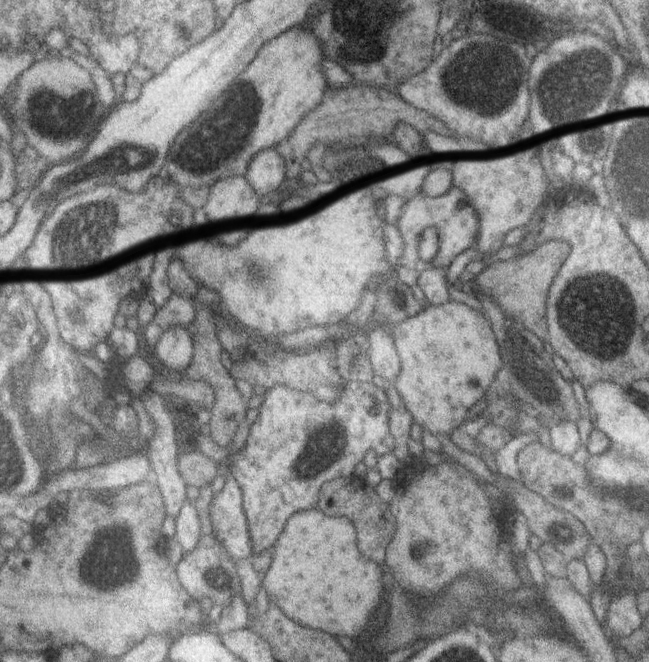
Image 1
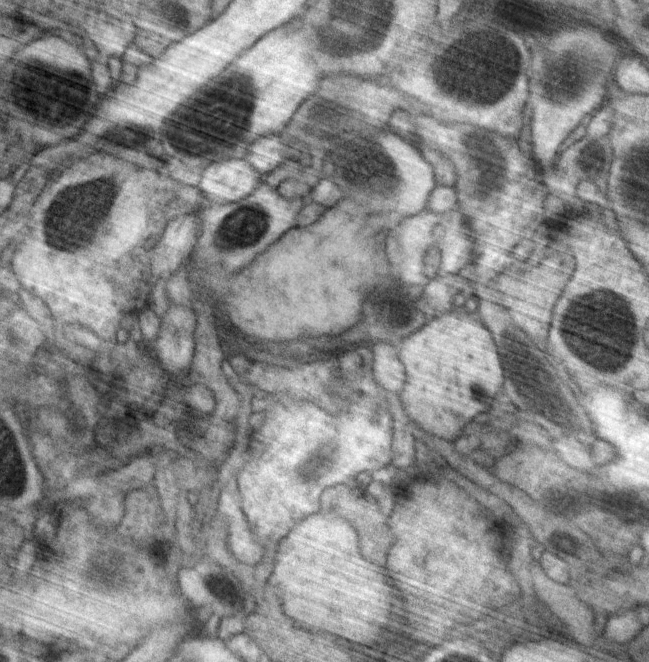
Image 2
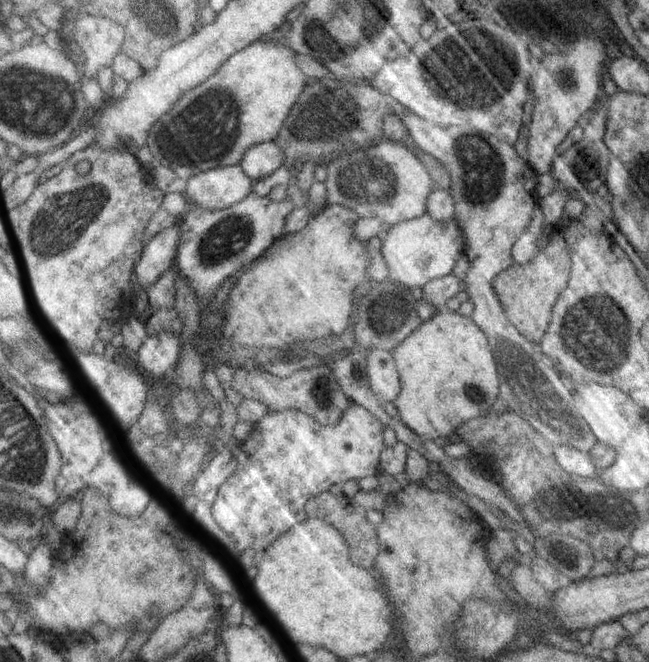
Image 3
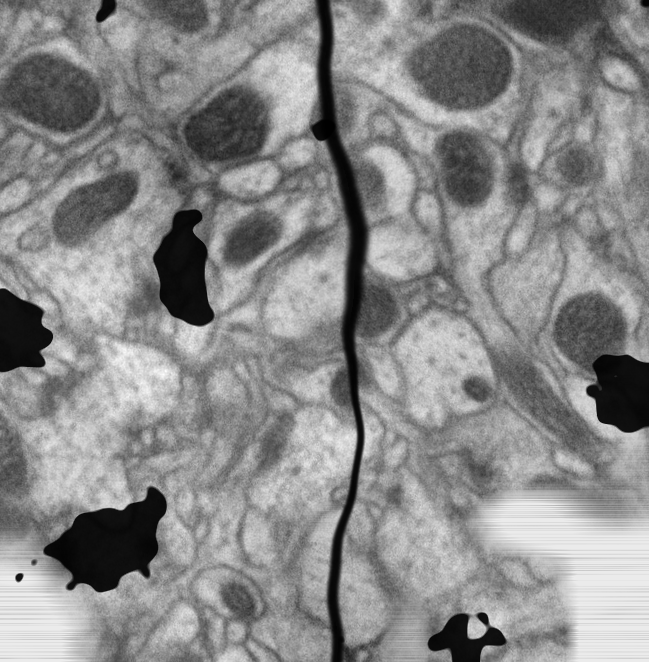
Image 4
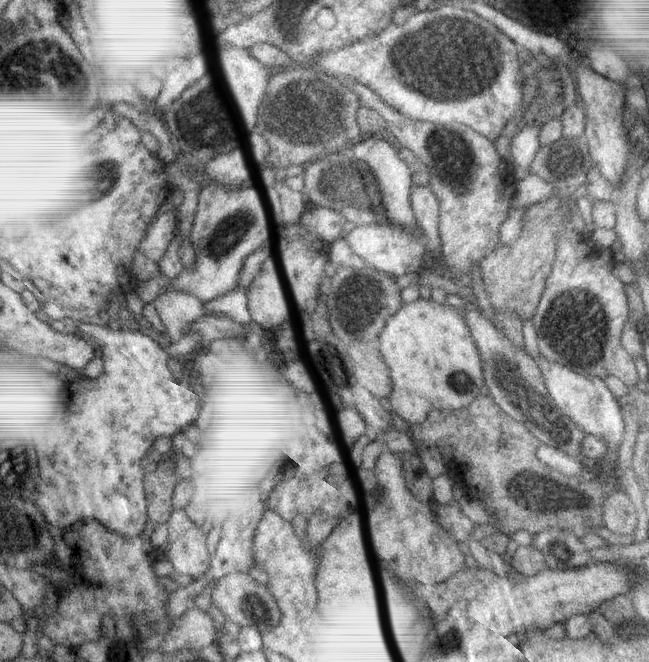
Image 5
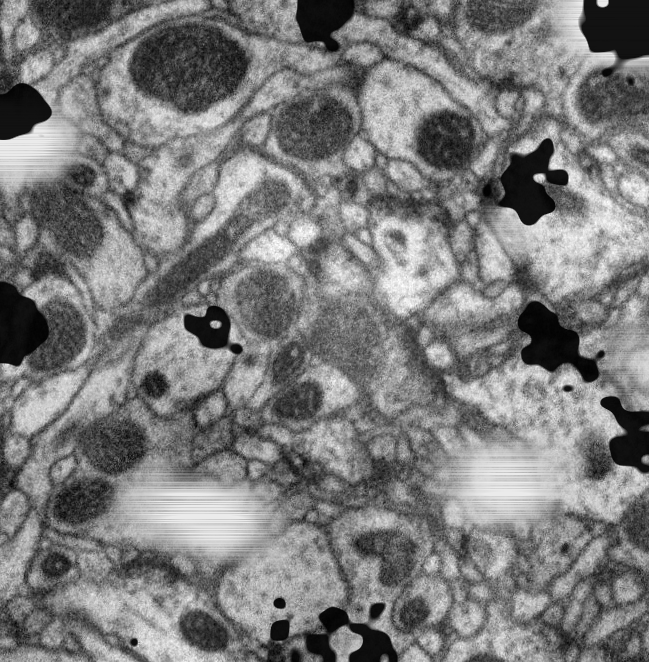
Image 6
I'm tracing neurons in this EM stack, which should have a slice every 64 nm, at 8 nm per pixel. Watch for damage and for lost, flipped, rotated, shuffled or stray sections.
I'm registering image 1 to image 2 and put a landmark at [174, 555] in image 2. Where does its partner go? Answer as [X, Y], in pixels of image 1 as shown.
[173, 550]

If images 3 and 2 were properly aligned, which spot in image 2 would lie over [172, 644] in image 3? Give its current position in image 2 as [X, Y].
[152, 656]

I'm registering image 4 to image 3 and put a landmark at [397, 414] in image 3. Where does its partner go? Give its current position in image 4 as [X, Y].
[397, 409]

